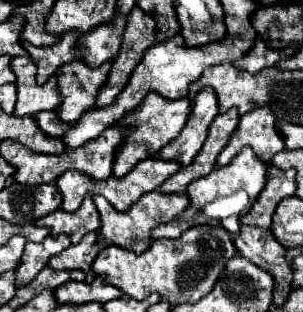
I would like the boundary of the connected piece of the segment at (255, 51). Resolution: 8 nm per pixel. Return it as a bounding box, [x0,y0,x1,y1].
[233,40,281,72]

